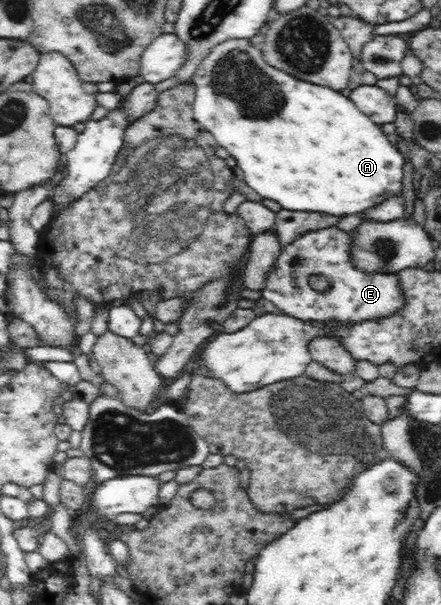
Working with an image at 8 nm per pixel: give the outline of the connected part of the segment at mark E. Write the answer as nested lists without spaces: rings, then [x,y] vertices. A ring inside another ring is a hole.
[[[333,226],[326,227],[322,230],[307,231],[306,234],[296,238],[294,242],[288,244],[282,249],[280,256],[274,263],[273,269],[270,270],[266,280],[266,286],[261,291],[261,300],[271,302],[273,307],[290,317],[299,320],[338,320],[343,324],[356,324],[360,320],[376,320],[387,316],[390,318],[394,311],[402,308],[401,293],[395,274],[364,274],[356,270],[349,261],[349,244],[351,243],[351,232],[340,232]],[[310,274],[326,274],[333,281],[333,287],[327,293],[314,291],[308,285]]]

